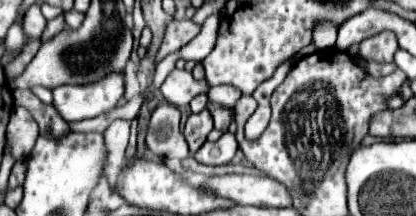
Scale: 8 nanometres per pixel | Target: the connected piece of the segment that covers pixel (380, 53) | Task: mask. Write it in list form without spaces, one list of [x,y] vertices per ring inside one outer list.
[[[390,30],[380,32],[380,34],[370,36],[360,42],[360,54],[370,56],[378,62],[392,62],[396,50],[398,50],[398,42],[396,42],[394,32],[390,32]]]

